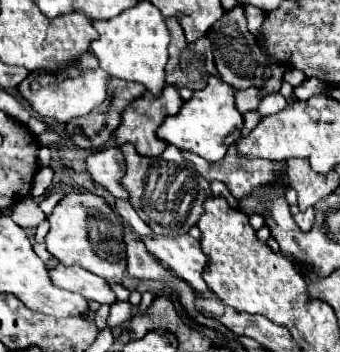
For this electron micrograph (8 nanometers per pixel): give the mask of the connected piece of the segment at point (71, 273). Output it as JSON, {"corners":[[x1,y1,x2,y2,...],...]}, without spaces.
{"corners":[[58,263,56,267,48,269,50,279,56,287,68,289,68,291,76,291,82,297,86,297,88,301,98,301,98,303,114,303,116,297,108,285,106,279,82,269,80,265,64,265]]}

